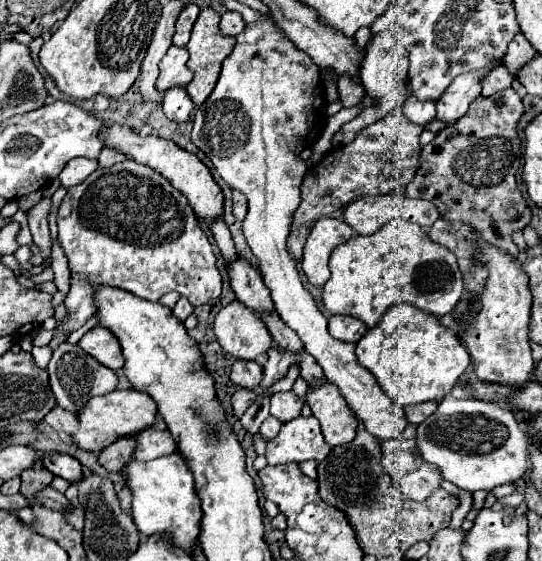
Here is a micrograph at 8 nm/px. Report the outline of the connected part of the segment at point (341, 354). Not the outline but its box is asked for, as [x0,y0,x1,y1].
[191,22,407,440]

